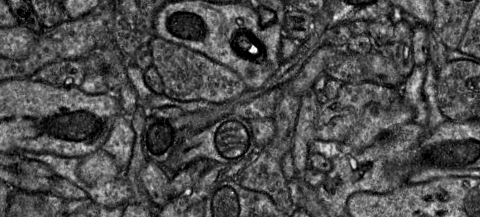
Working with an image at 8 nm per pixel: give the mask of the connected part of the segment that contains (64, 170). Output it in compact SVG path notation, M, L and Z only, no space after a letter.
M23 152L23 157L39 161L52 169L57 177L62 177L83 189L89 195L90 184L84 182L78 175L78 166L82 158L62 157L51 153Z

